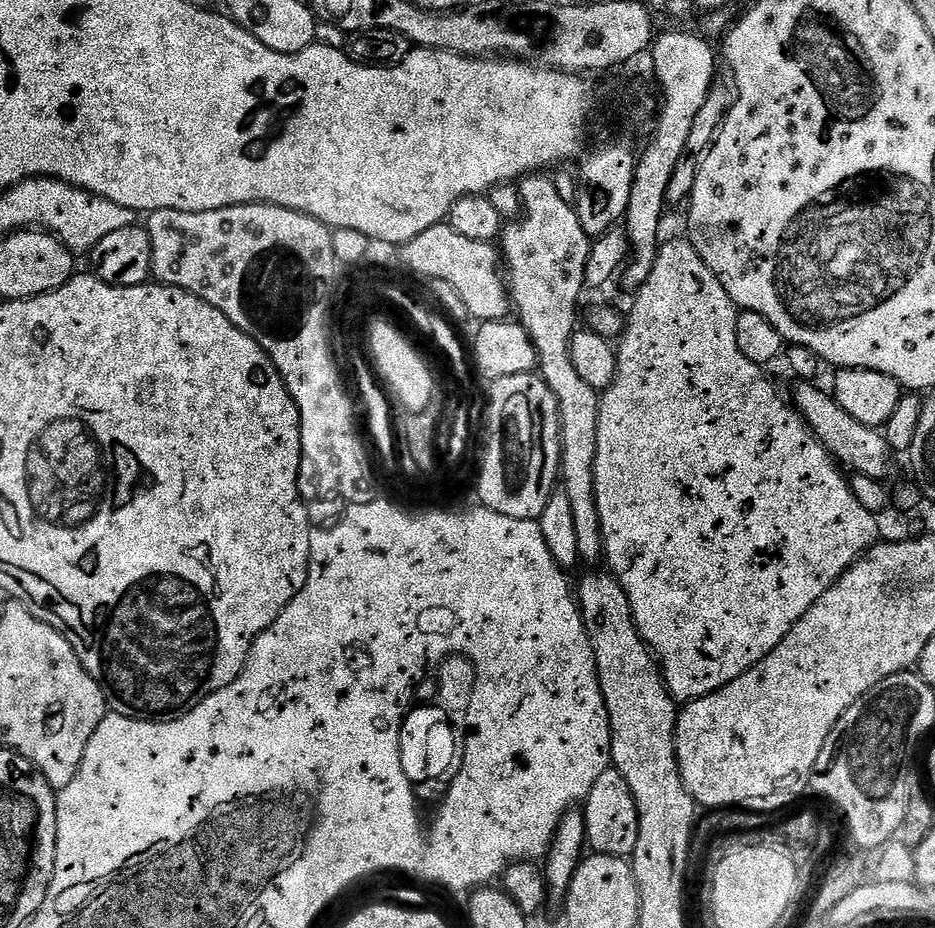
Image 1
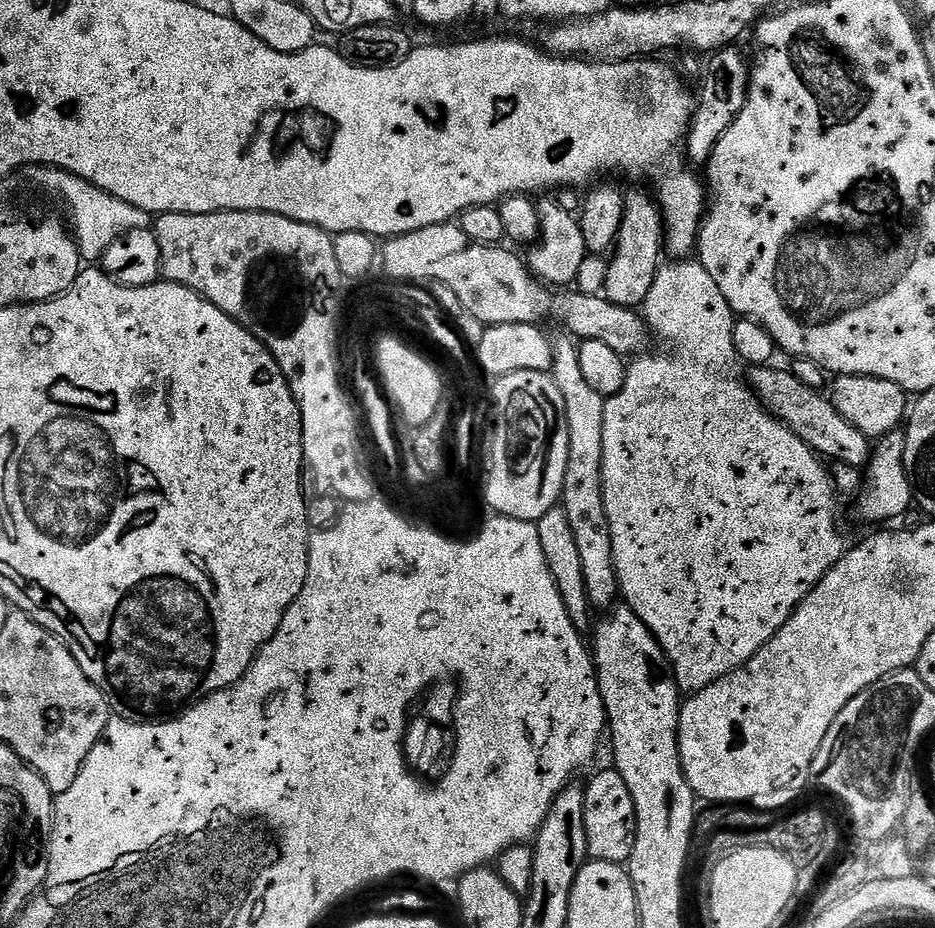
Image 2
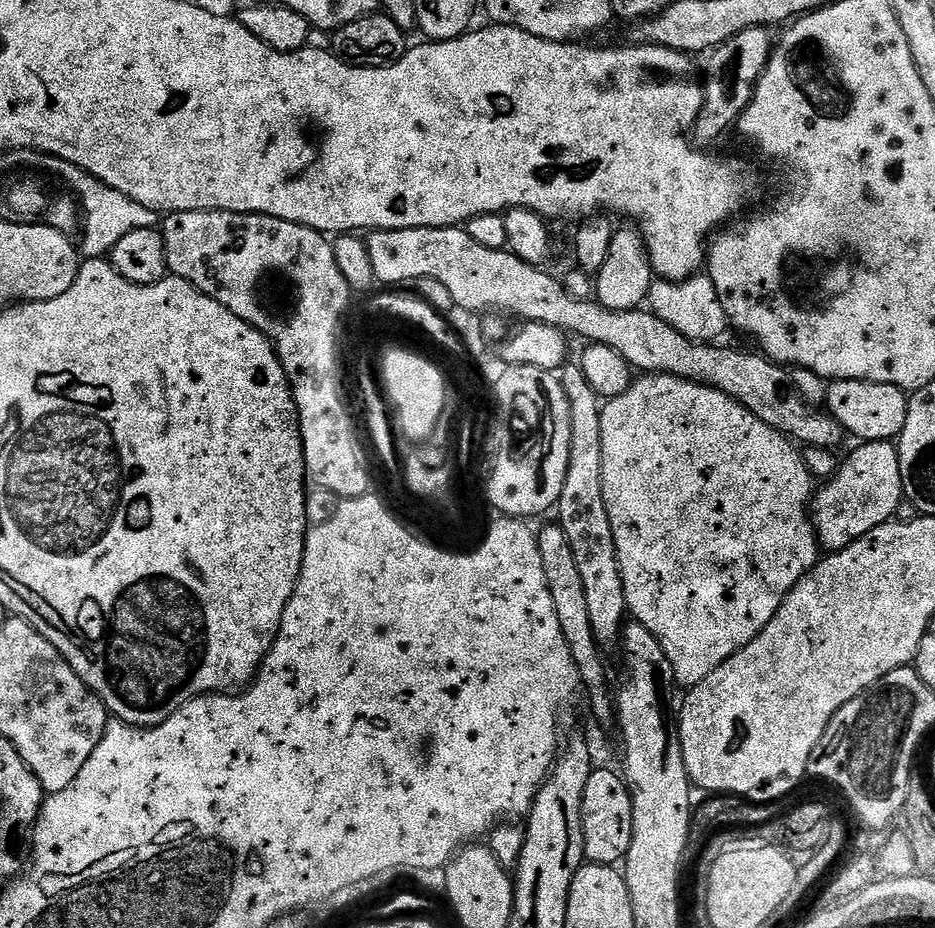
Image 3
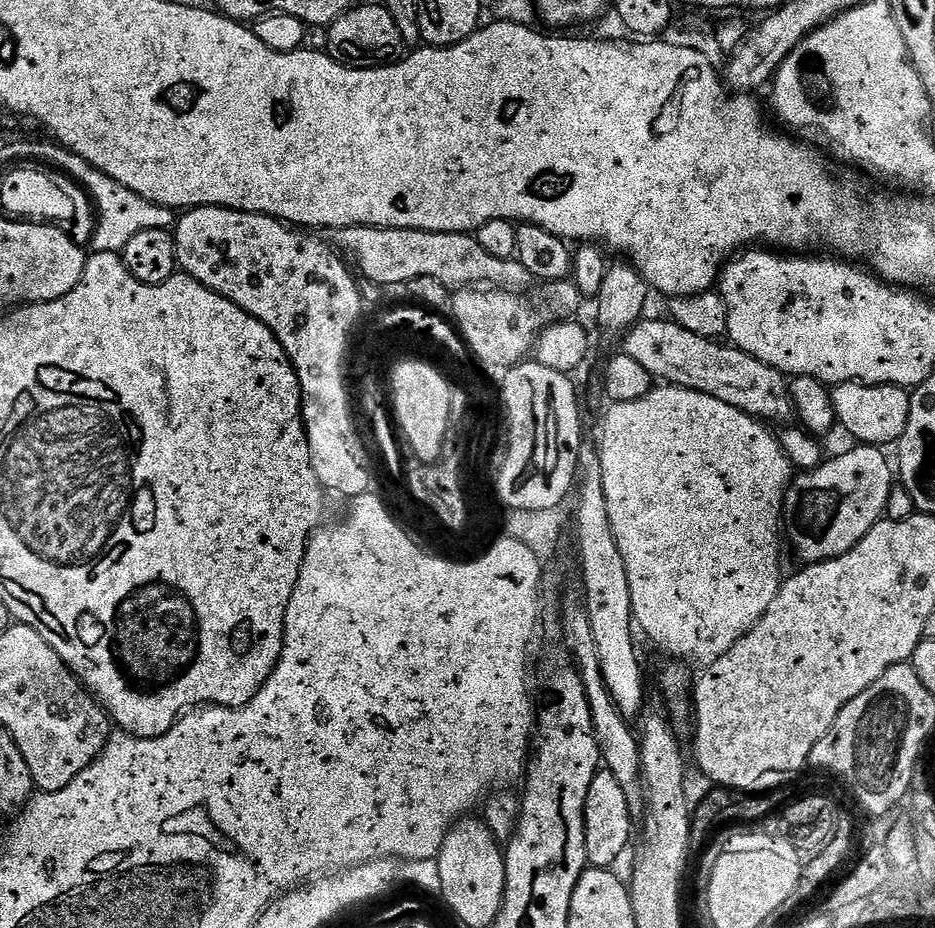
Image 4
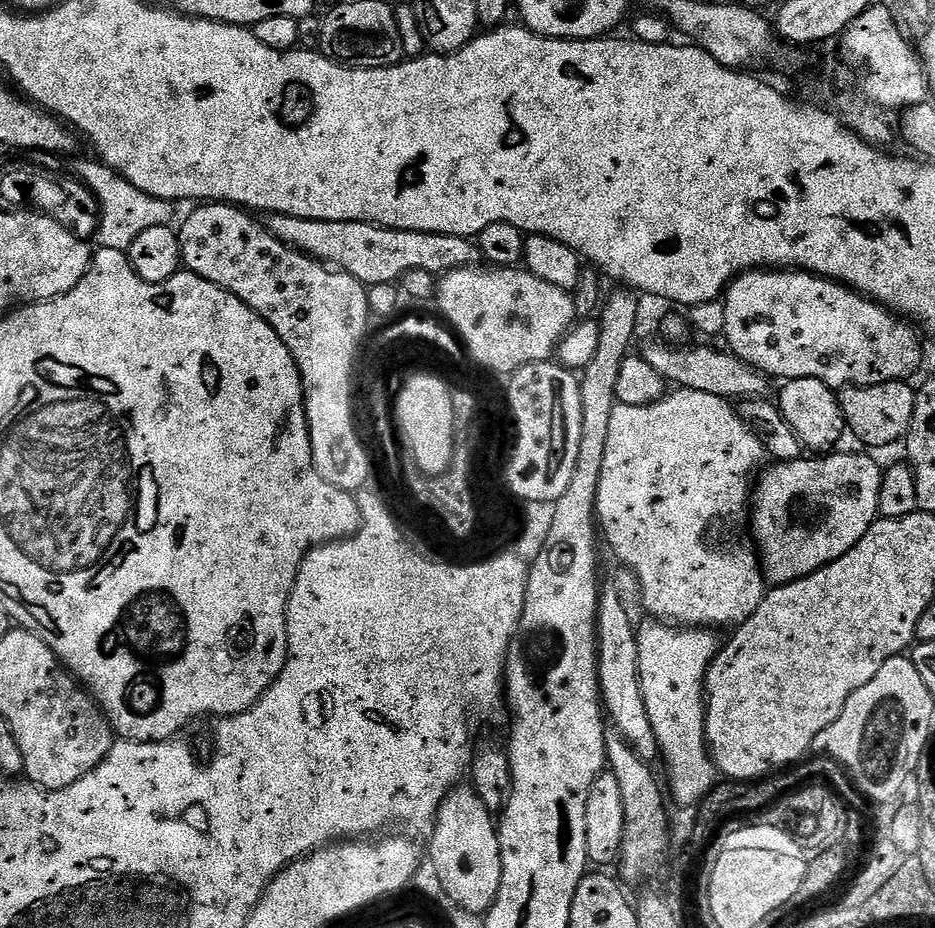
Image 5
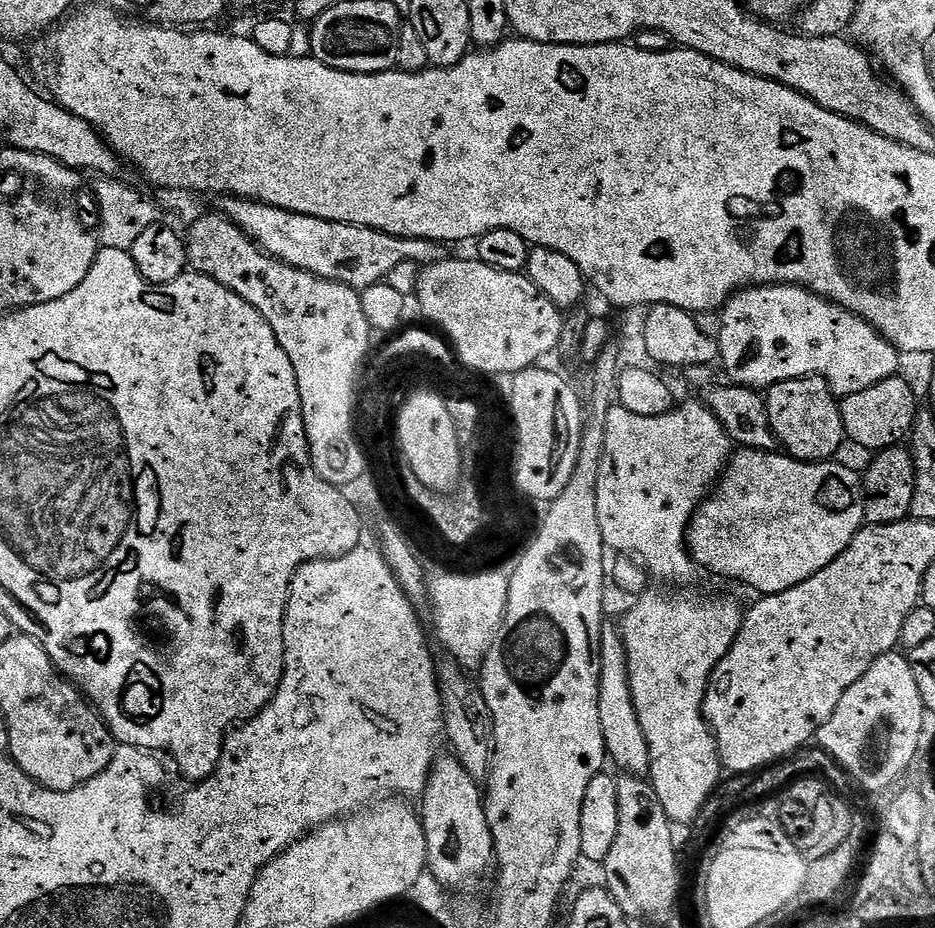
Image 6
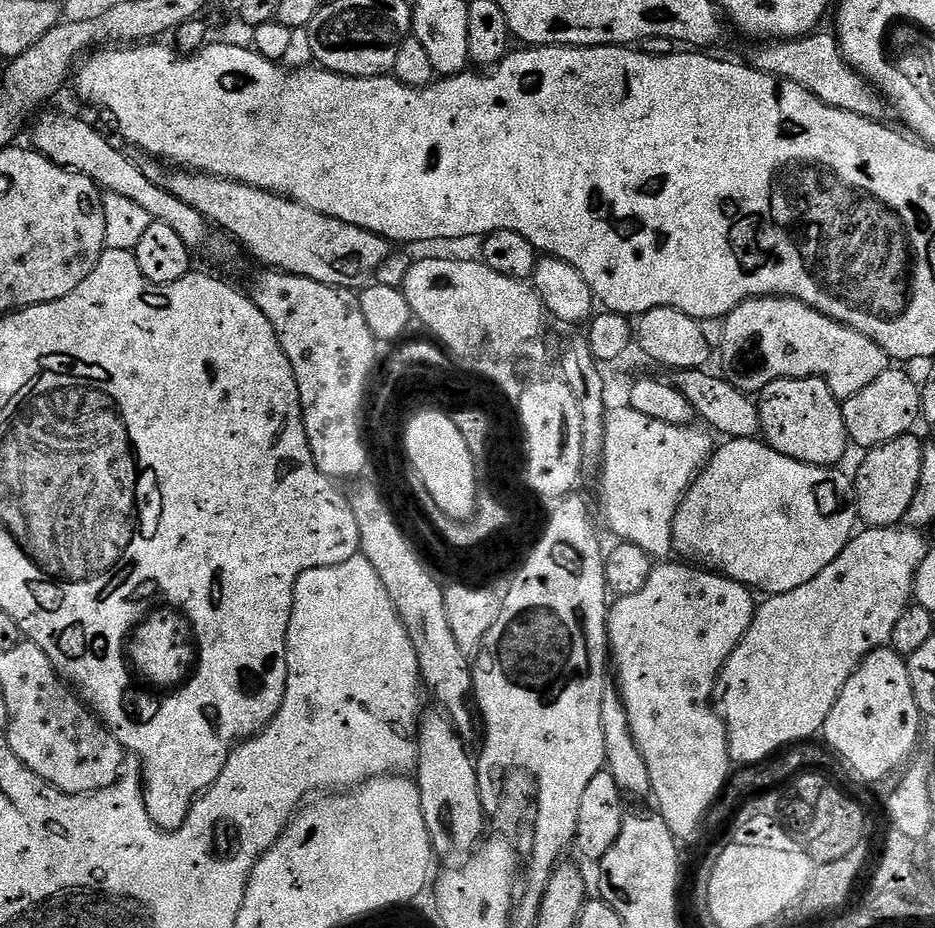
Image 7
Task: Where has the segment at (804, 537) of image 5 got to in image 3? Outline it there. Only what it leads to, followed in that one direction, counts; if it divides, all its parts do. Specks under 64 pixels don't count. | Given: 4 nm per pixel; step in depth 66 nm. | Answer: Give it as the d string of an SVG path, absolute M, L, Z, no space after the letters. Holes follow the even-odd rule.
M870 440L856 447L860 448L841 463L835 476L823 485L825 488L815 493L810 508L816 538L829 553L840 552L870 530L889 523L906 500L897 445L890 440Z

